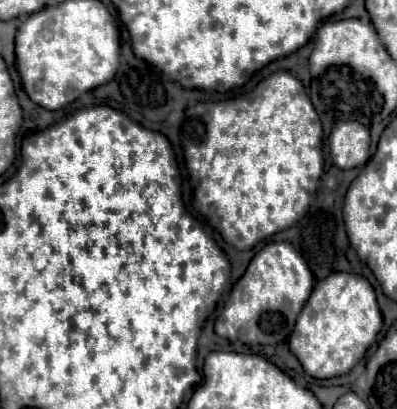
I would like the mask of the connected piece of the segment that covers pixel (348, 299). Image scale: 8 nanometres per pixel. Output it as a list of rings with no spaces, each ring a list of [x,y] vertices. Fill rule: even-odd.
[[[335,273],[317,281],[289,337],[289,349],[301,361],[307,375],[315,379],[339,377],[359,363],[381,331],[381,325],[381,311],[369,281],[355,273]]]

